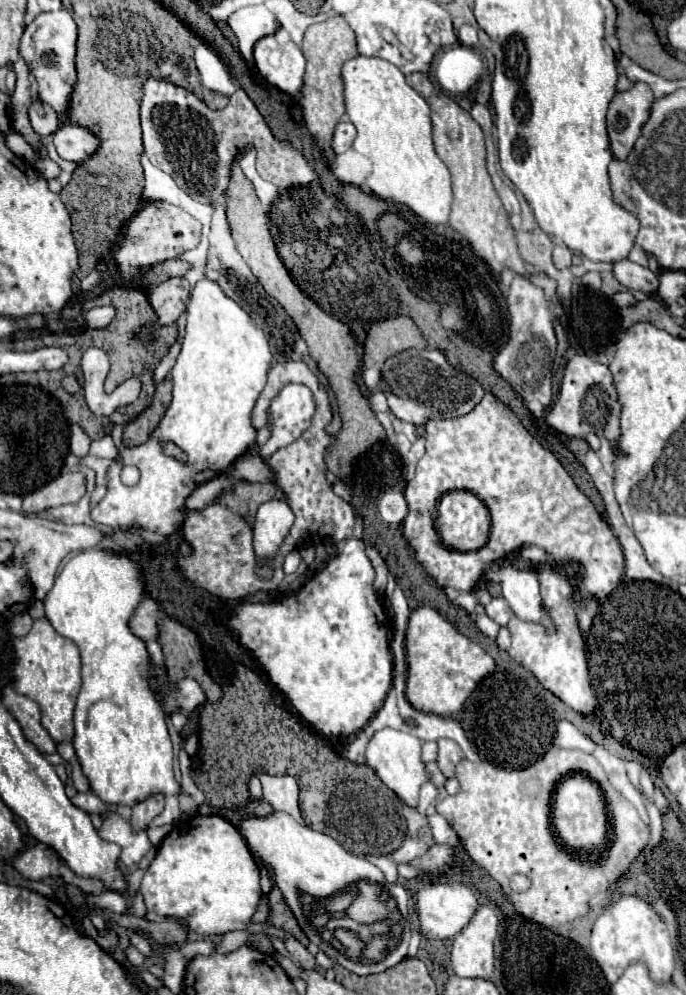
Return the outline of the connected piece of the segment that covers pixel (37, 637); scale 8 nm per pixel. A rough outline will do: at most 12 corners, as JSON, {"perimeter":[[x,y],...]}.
{"perimeter":[[47,618],[13,638],[11,686],[73,740],[79,648]]}

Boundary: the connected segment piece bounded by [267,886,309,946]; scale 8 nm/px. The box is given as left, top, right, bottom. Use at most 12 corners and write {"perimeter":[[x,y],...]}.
{"perimeter":[[279,888],[269,898],[269,920],[297,938],[303,946],[309,940],[287,908]]}

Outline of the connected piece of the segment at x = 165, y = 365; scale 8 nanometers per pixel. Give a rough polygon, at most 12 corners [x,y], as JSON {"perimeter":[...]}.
{"perimeter":[[181,340],[169,348],[155,368],[155,384],[171,372],[181,350]]}

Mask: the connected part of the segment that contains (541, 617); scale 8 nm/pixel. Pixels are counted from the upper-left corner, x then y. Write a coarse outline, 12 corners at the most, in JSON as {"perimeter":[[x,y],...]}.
{"perimeter":[[509,560],[489,564],[485,578],[503,586],[517,618],[555,628],[535,572]]}

